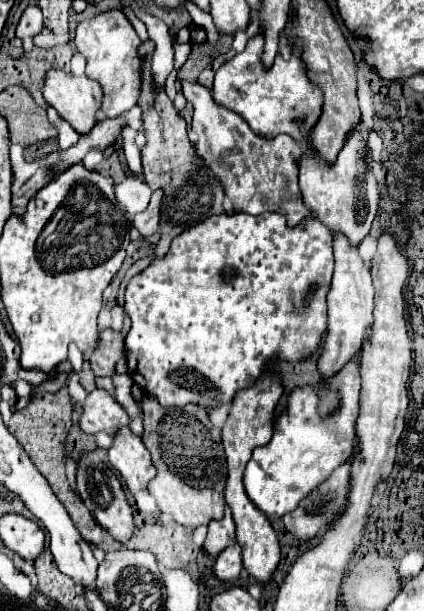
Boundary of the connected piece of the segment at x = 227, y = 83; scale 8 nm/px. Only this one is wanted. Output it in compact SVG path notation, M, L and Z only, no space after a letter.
M257 33L249 39L247 47L241 53L237 53L217 71L213 83L213 99L221 103L221 107L229 107L231 111L239 113L249 123L249 127L265 139L273 139L279 133L287 133L295 141L299 141L303 137L303 131L297 127L295 119L305 119L305 129L313 127L321 113L321 89L313 81L309 81L299 45L289 45L289 59L283 59L283 55L277 53L271 67L265 67L261 61L263 47L265 33Z

